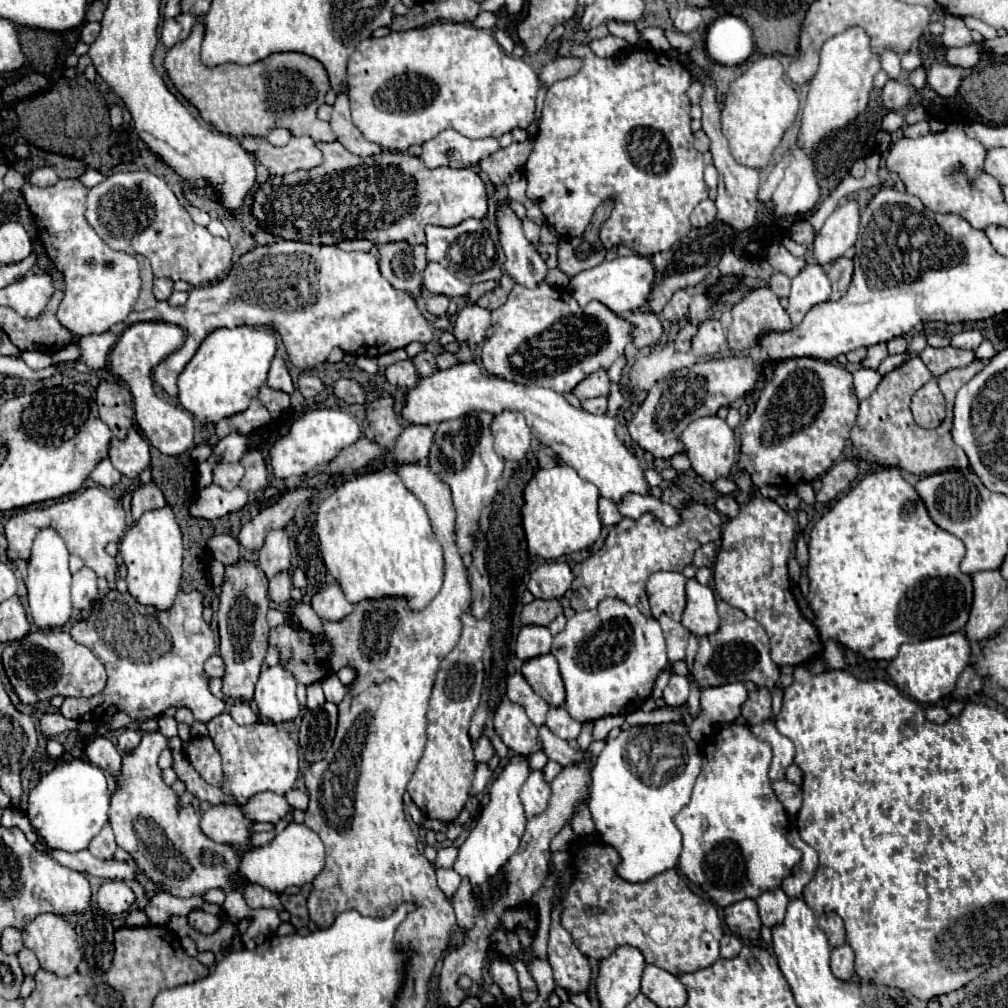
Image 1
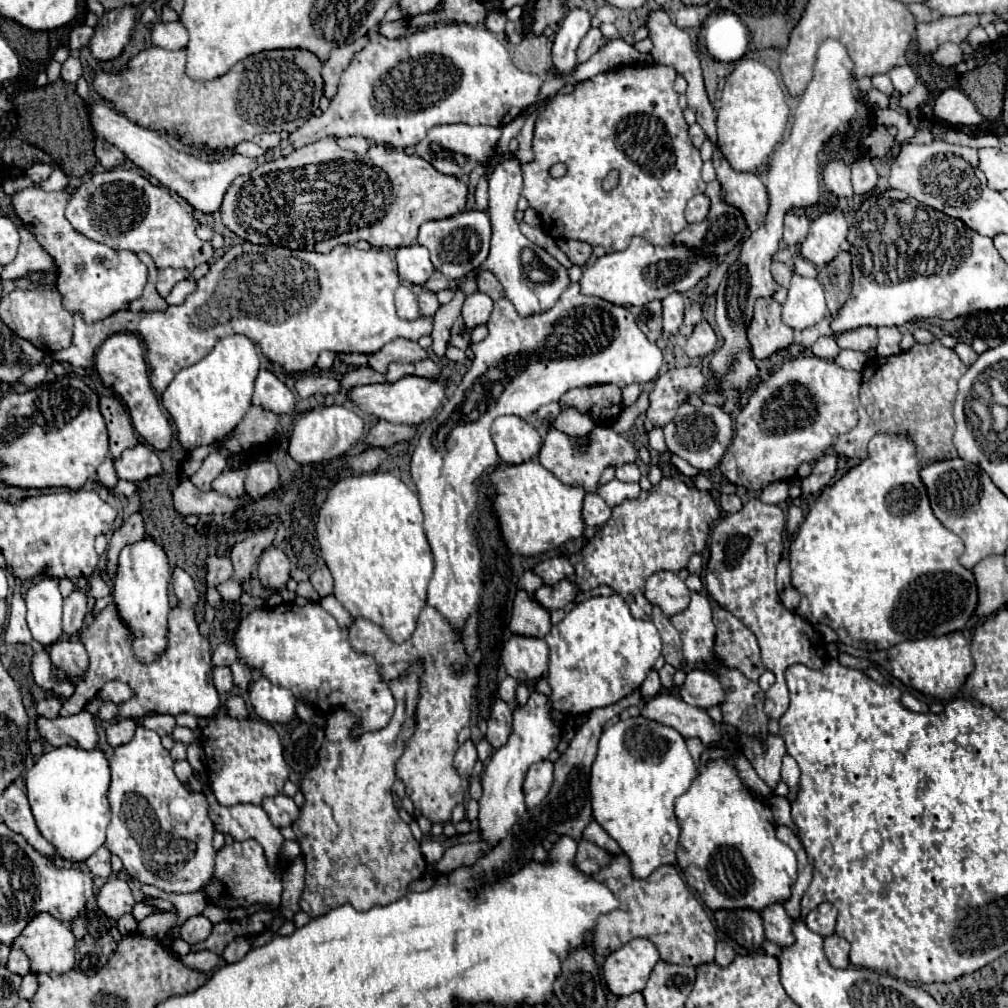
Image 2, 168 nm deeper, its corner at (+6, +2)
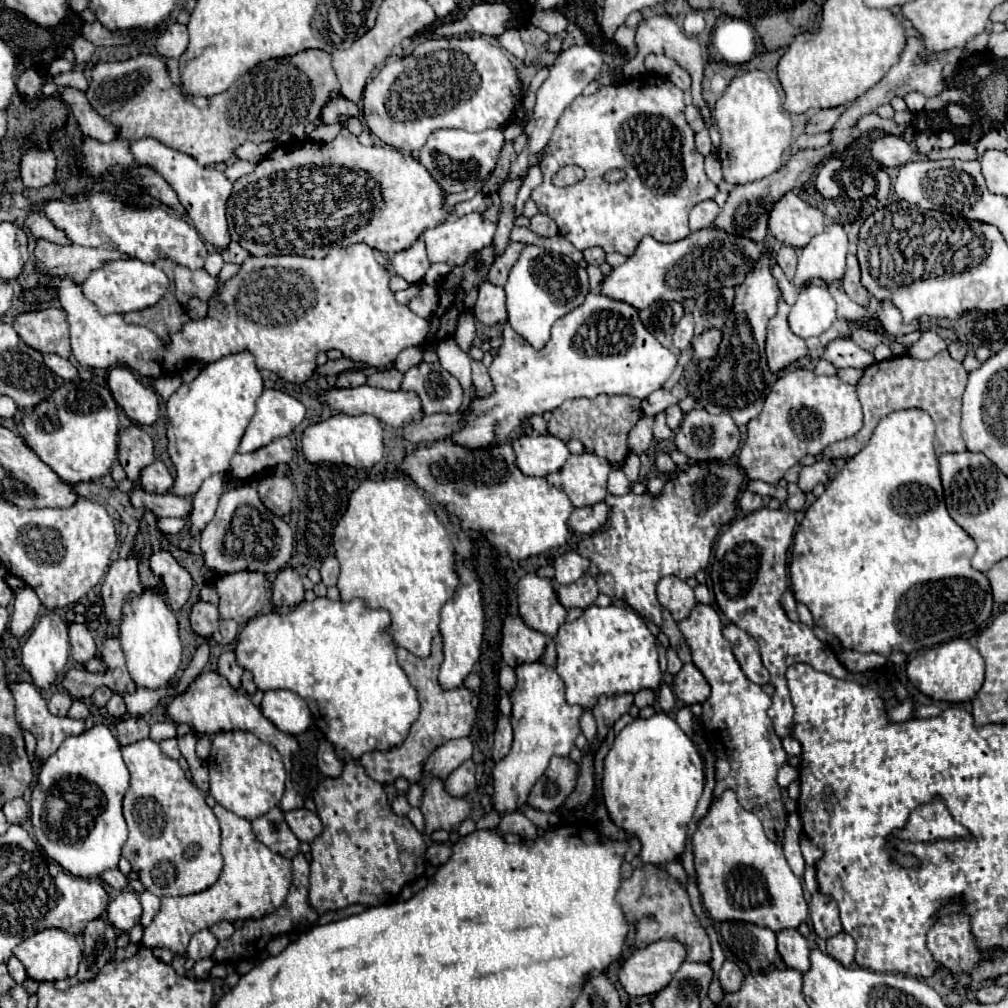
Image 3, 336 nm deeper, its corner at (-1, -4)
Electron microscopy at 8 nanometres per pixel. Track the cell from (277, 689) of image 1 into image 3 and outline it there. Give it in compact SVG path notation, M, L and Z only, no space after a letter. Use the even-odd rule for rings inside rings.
M286 689L266 691L260 709L266 719L288 735L304 733L312 725L312 713L306 701Z

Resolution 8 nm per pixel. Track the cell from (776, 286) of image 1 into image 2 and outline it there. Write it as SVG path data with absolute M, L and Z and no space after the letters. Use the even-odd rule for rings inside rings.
M773 261L773 265L771 265L771 273L773 273L773 279L775 279L779 285L789 287L789 281L791 281L791 277L793 277L793 271L791 271L785 263L781 263L781 261Z

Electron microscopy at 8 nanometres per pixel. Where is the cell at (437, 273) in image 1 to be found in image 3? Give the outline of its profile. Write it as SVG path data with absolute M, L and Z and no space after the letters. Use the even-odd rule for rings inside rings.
M418 239L410 249L400 251L392 257L394 275L404 277L408 283L420 283L428 269L430 269L430 261L426 257L426 247L422 239Z

